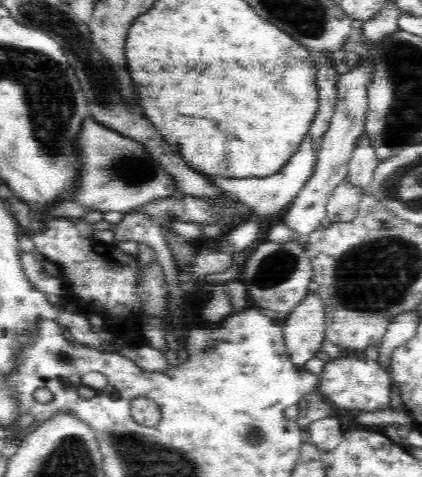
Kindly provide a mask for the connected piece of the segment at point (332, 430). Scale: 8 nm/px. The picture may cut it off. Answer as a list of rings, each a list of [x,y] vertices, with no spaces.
[[[328,416],[313,421],[304,429],[304,434],[308,443],[323,452],[330,452],[340,444],[344,433],[342,429],[340,421],[335,416]]]

